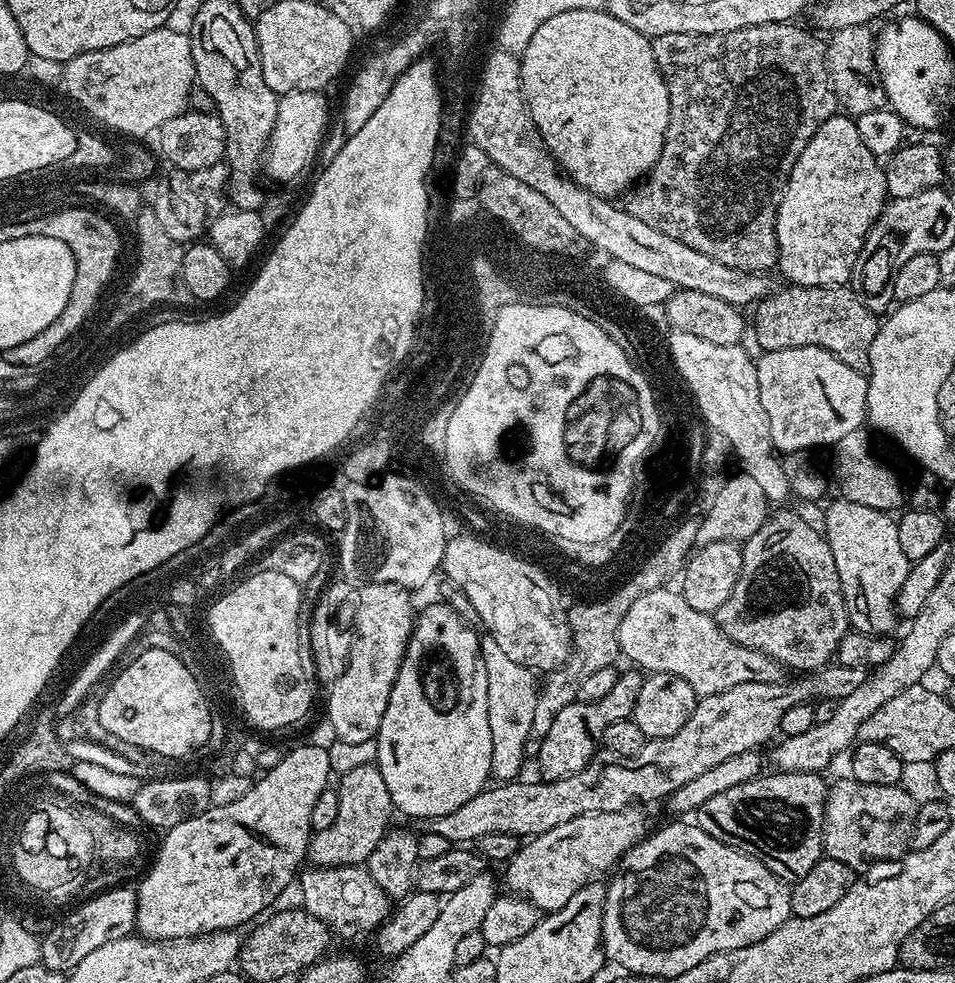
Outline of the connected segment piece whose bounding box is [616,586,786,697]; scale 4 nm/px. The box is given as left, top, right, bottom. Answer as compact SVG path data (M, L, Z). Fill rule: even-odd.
M665 586L650 590L626 610L626 618L622 618L616 631L623 659L633 660L633 665L645 673L674 674L690 682L697 697L718 694L742 682L785 679L785 669L777 660L762 654L762 650L750 650L750 646L726 638L709 613L694 610L679 591L670 589Z

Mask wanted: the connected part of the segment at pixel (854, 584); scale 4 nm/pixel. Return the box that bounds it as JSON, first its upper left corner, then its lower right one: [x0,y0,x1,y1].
[823,498,910,636]

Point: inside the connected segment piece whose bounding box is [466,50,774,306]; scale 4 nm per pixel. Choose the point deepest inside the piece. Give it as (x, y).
(498, 122)

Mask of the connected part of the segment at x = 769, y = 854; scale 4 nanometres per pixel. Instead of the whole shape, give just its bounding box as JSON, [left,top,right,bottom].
[694,771,829,885]

